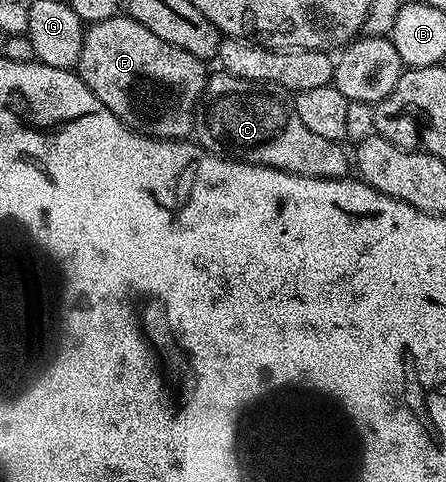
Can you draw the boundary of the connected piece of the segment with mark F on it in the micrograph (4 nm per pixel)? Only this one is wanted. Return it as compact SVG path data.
M129 16L90 23L83 35L77 73L93 96L132 130L149 138L183 140L192 133L199 97L209 77L200 59L165 44Z

